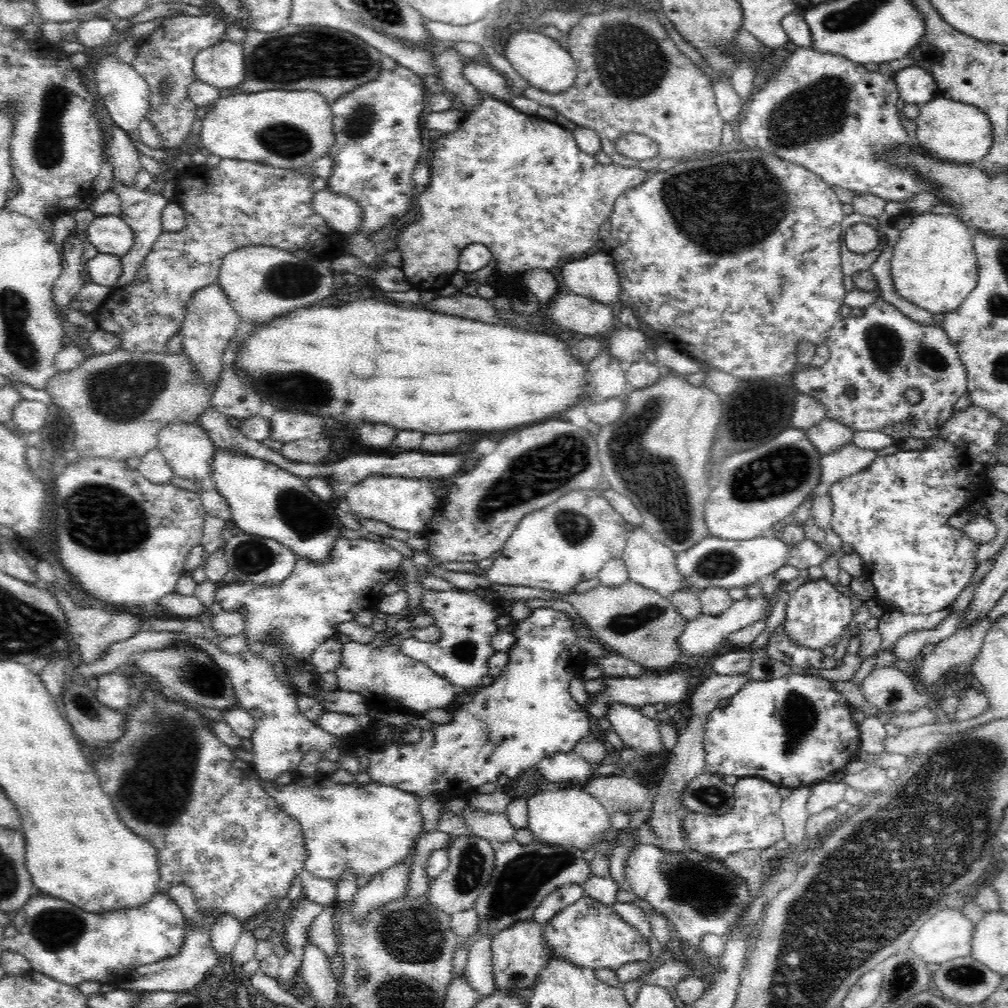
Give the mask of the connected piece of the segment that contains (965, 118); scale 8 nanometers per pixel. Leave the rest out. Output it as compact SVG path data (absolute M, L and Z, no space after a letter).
M940 94L928 102L919 104L919 115L915 121L919 147L942 161L974 165L985 158L993 143L992 125L983 110L977 106L947 99Z

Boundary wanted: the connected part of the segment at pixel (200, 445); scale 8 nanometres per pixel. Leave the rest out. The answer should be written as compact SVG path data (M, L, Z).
M172 422L159 434L157 448L162 452L166 462L172 467L175 476L200 482L203 488L211 484L212 458L214 458L215 445L204 428L198 423Z

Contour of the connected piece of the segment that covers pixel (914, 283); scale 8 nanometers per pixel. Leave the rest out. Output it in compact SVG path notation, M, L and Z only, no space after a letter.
M930 211L913 218L898 237L890 264L898 294L932 314L956 310L976 288L978 280L972 235L968 225L956 214Z

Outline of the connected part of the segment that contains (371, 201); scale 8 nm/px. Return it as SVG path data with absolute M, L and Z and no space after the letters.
M398 64L391 73L380 70L376 80L358 86L330 105L336 142L328 154L334 161L334 167L327 180L327 189L353 198L362 209L362 220L357 228L361 234L378 234L382 228L386 228L385 224L406 216L412 205L416 204L417 193L412 174L422 154L419 118L426 107L426 91L422 77Z

